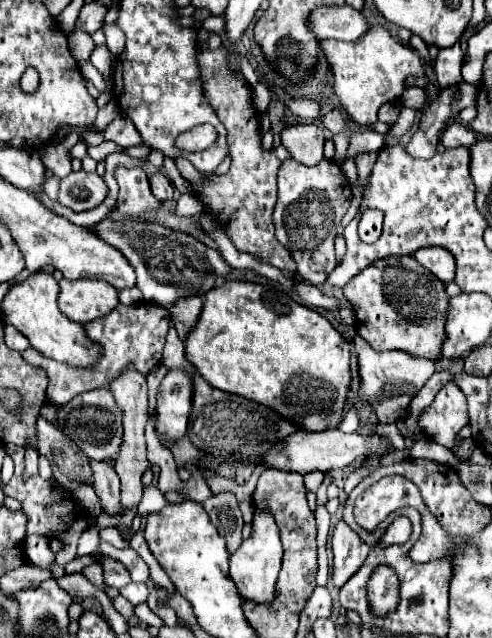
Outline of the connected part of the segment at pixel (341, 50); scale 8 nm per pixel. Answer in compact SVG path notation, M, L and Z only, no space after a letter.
M375 25L359 41L323 41L323 53L333 69L333 89L347 111L349 119L359 125L377 123L377 111L381 105L397 101L405 89L405 79L409 75L423 75L423 63L417 51L401 45L391 37L389 31Z

